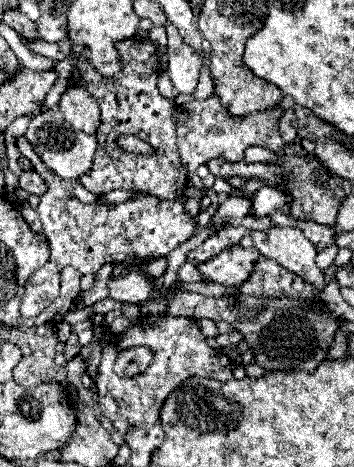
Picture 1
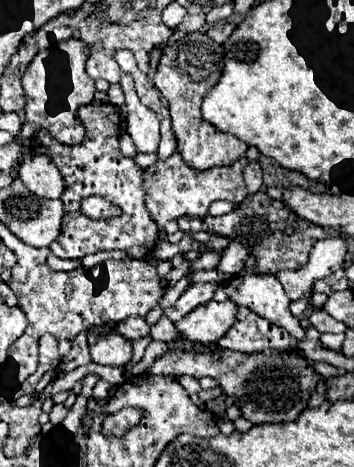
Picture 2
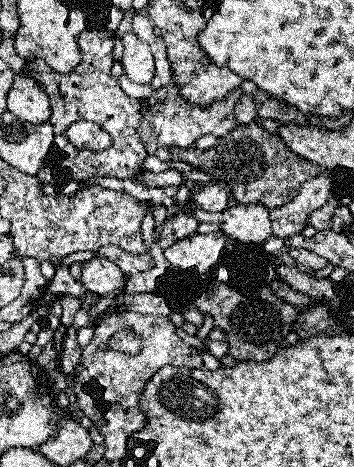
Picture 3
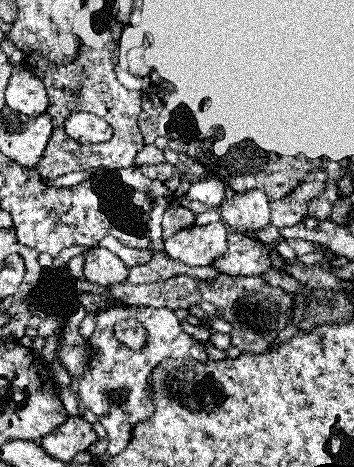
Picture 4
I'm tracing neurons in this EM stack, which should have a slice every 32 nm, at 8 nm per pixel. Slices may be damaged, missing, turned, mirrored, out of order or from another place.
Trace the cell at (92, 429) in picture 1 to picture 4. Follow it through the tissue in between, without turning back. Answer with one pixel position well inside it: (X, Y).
(78, 435)

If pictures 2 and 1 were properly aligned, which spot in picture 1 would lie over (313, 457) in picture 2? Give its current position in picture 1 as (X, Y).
(325, 411)

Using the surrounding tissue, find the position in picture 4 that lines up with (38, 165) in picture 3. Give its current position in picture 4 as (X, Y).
(36, 158)

